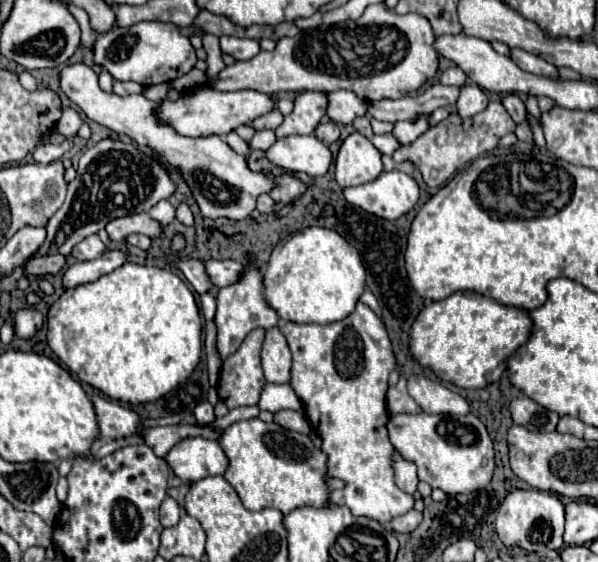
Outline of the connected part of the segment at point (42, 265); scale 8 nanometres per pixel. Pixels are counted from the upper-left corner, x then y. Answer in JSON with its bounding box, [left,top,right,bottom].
[25,254,66,275]

